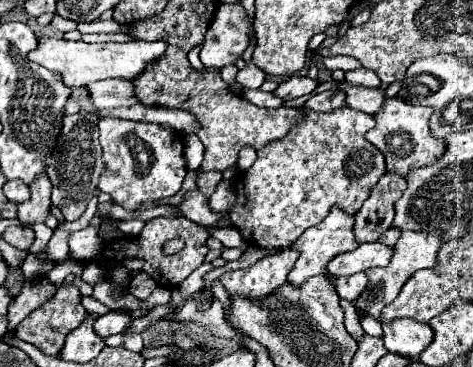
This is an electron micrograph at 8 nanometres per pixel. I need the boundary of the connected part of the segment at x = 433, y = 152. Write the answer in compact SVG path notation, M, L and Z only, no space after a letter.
M392 97L374 117L376 117L376 127L366 133L366 139L382 151L382 155L386 157L388 171L396 171L398 175L406 177L408 171L412 171L412 167L426 167L428 163L440 159L440 155L444 155L446 139L436 139L432 135L432 129L428 127L428 117L432 117L432 107L416 107L404 103L398 97Z

